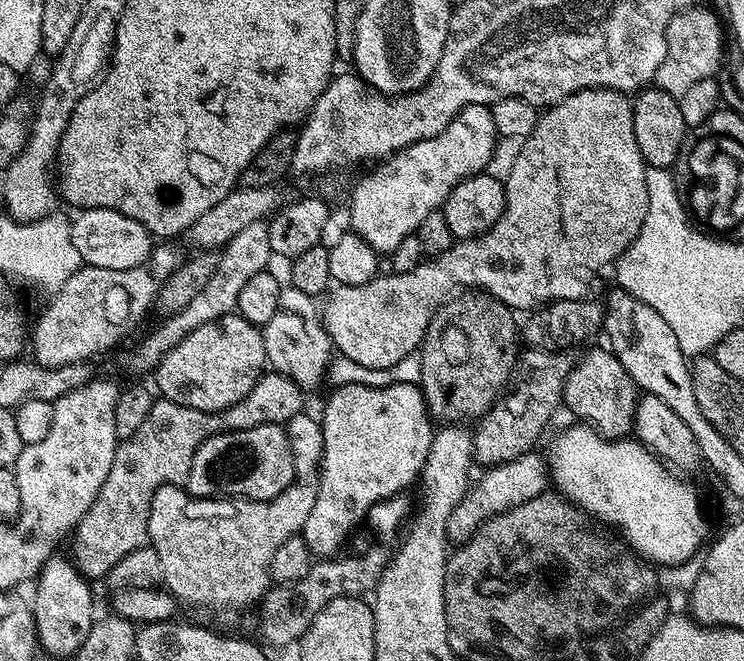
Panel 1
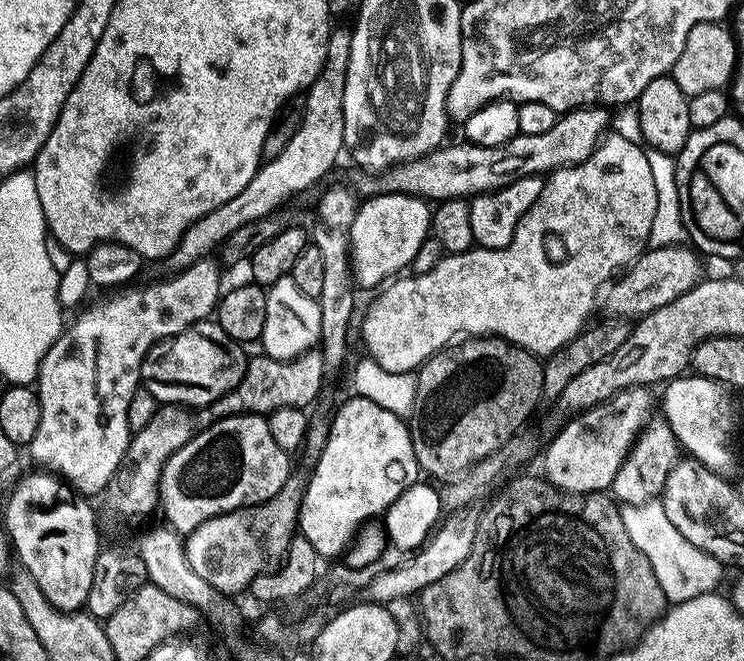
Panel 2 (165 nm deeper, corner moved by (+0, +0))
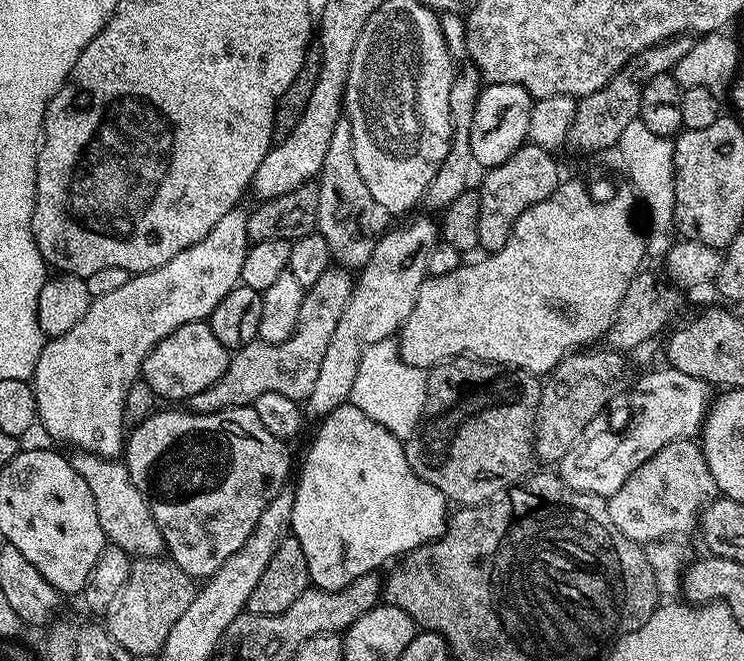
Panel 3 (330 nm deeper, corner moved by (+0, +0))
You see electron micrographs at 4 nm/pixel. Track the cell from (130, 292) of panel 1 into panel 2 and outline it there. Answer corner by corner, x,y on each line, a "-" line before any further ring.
333,27
326,46
326,62
318,78
314,78
314,82
303,93
304,117
294,138
286,142
286,150
282,150
278,158
261,163
260,169
254,174
254,178
250,178
242,194
234,194
230,202
222,202
218,210
210,210
210,214
198,218
198,222
194,222
184,231
176,249
166,257
169,273
185,272
194,262
209,259
230,238
230,234
234,234
234,230
246,226
246,222
273,215
279,209
276,208
279,204
286,203
291,195
294,196
311,184
318,183
335,166
340,152
342,156
345,151
344,95
351,45
351,31
347,27

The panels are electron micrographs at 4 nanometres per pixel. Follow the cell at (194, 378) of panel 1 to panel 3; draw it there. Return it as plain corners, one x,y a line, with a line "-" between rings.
195,320
186,322
186,326
178,326
174,334
155,344
144,359
142,378
161,401
187,402
194,394
214,386
214,382
226,374
229,359
229,348
214,338
214,330
210,325
203,320

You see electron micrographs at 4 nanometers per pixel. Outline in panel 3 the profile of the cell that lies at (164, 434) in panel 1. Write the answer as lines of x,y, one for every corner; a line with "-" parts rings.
330,266
318,282
314,282
312,288
307,289
302,302
302,310
298,310
298,326
290,338
281,344
267,344
265,340
259,338
250,341
246,346
235,349
231,353
226,374
214,382
206,390
194,394
186,402
187,407
194,412
219,412
222,408
247,408
255,405
257,398
262,394
286,394
286,398
307,401
308,395
314,390
314,382
318,379
318,370
322,366
322,357
326,354
326,345
330,343
330,337
334,335
334,330
338,326
338,318
342,318
342,310
352,297
352,287
354,276
349,269
343,266

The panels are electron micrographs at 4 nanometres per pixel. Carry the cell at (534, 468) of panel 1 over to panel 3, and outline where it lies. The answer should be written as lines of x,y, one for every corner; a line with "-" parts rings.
664,366
661,372
646,373
637,382
636,388
637,392
632,396
632,421
621,432
615,432
612,428
600,428
597,432
589,430
558,461
558,468
560,468
558,475
566,486
607,498
618,490
622,490
626,478
630,478
630,474
634,474
634,470
638,470
638,466
642,466
642,462
646,462
651,456
658,454
658,450
662,450
662,446
675,440
691,440
701,435
704,419
708,416
709,407
714,399
713,385
702,382
698,378
690,378
690,374
682,374
682,370

